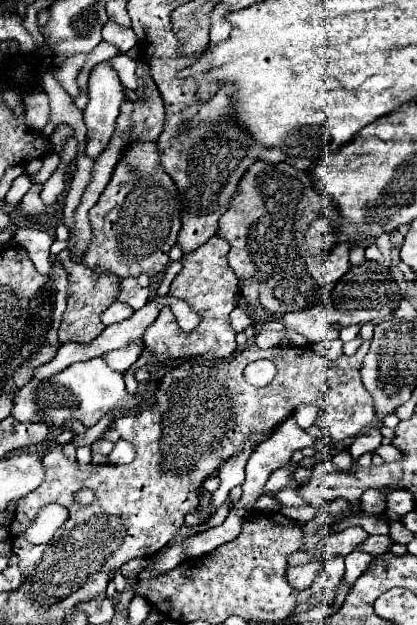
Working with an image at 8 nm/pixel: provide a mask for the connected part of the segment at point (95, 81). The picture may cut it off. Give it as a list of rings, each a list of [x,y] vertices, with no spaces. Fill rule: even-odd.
[[[99,63],[91,69],[89,75],[89,85],[87,85],[87,93],[89,93],[89,103],[87,109],[83,111],[85,117],[85,125],[87,125],[87,145],[85,145],[85,155],[89,159],[97,159],[99,153],[105,151],[105,147],[109,145],[109,139],[115,131],[115,121],[119,117],[119,107],[125,99],[123,93],[123,85],[117,77],[117,71],[109,65],[109,63]]]

